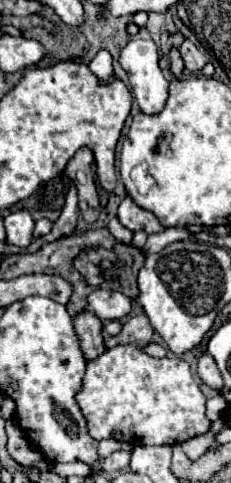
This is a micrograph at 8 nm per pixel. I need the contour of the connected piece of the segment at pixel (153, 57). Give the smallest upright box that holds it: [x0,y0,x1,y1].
[121,39,169,115]

